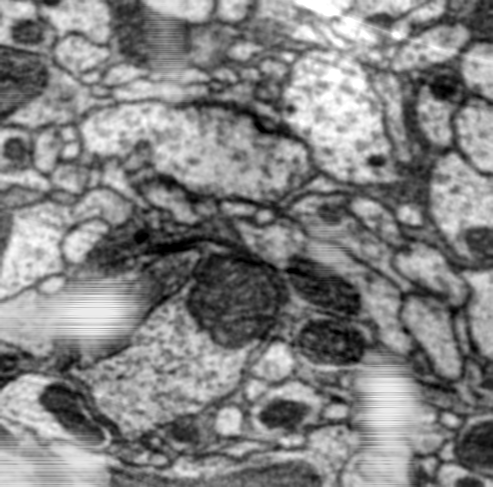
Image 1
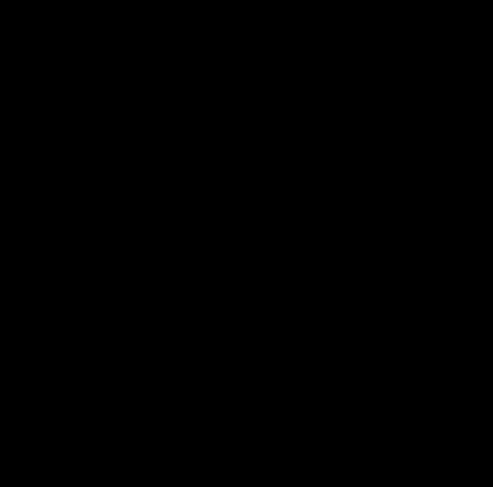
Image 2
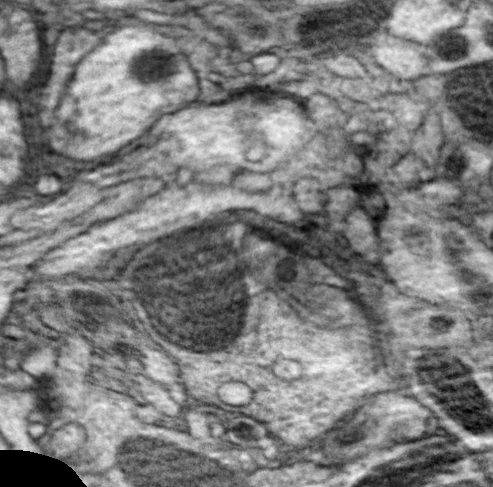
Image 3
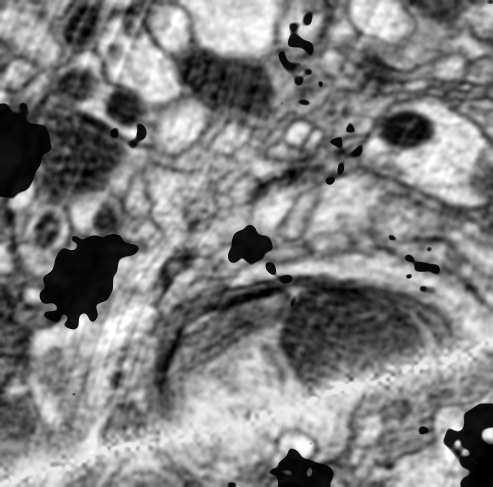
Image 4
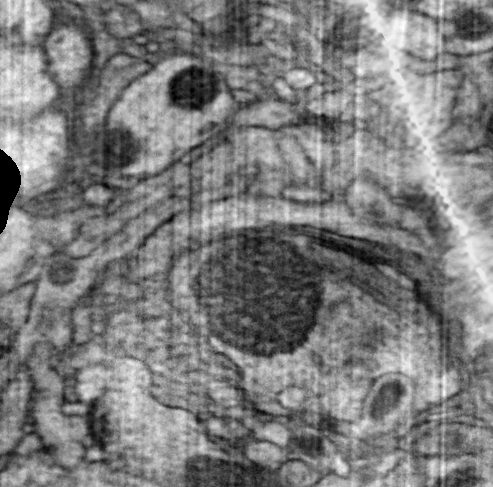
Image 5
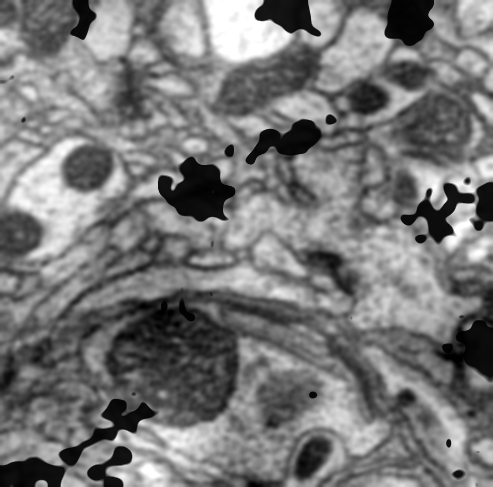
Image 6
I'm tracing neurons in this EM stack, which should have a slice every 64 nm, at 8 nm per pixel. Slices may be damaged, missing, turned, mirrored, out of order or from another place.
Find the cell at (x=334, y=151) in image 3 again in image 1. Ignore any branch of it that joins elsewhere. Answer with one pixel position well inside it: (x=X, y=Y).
(x=146, y=174)

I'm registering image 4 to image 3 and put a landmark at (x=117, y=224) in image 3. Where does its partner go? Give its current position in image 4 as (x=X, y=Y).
(x=447, y=290)

